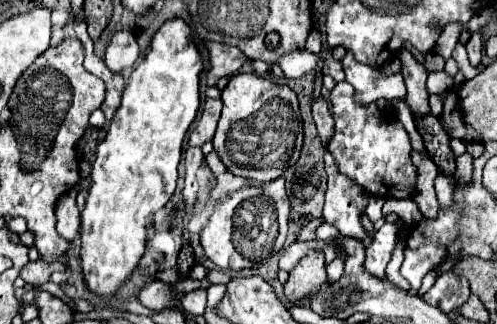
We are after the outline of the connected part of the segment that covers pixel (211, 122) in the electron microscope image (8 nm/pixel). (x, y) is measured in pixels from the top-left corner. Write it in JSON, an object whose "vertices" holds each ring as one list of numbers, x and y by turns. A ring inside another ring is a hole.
{"vertices":[[208,99,204,103,202,117,200,117,198,125,194,127,194,131,190,133,188,143,192,147,200,147,200,145,204,145,206,141,210,141,214,137,214,131,216,131,218,119,220,119,220,111,222,111,222,101,220,99]]}

